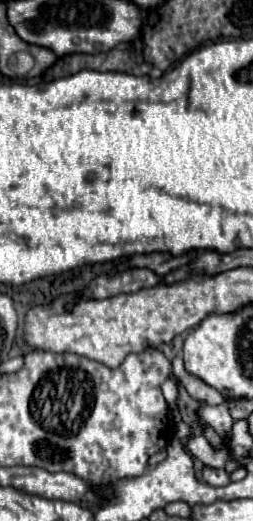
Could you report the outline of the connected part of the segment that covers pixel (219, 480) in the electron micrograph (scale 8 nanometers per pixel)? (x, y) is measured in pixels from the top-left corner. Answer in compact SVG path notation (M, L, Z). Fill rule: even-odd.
M203 469L203 479L205 483L213 485L213 487L223 487L229 483L229 475L225 473L225 469Z

